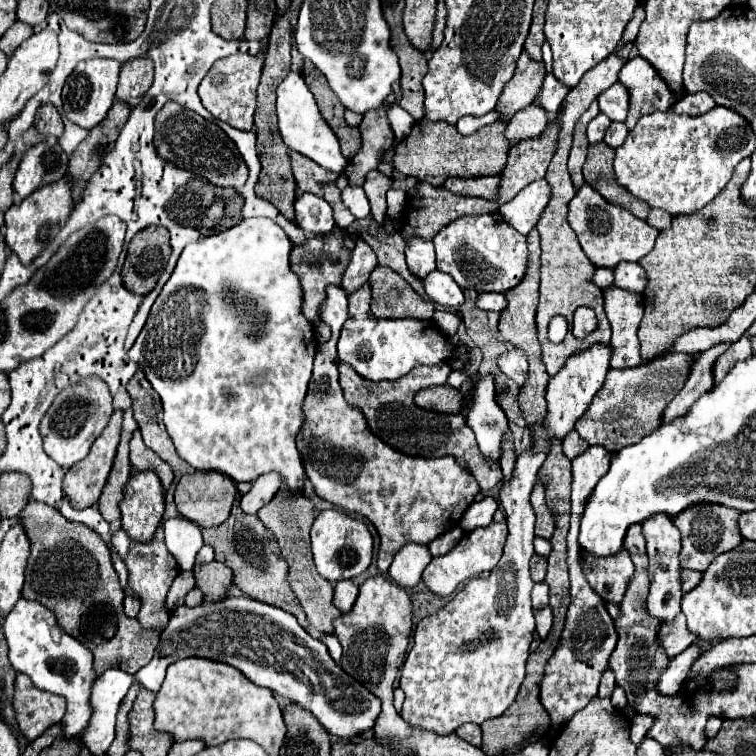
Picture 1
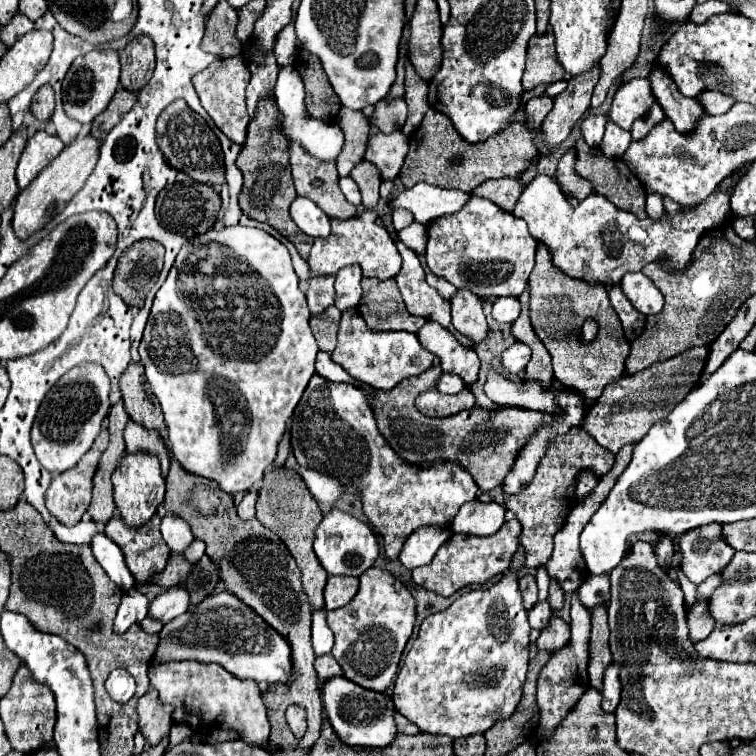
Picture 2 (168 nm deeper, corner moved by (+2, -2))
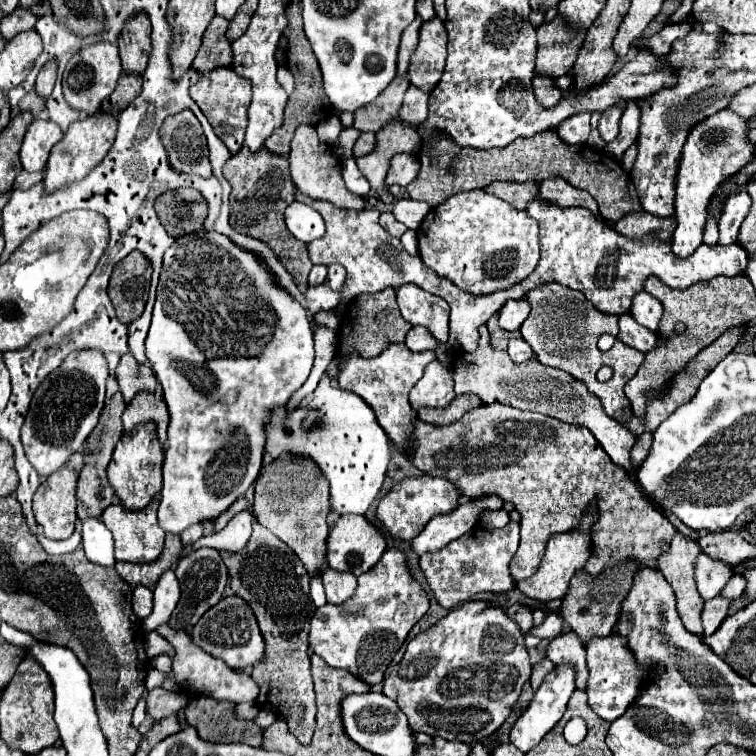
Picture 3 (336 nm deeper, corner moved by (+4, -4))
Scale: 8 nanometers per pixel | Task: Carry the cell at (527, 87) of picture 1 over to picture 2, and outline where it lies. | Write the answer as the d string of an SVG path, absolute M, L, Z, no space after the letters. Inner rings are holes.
M547 32L543 36L533 36L527 48L527 66L523 72L523 90L529 92L541 84L553 84L563 80L565 72L557 64L553 34Z

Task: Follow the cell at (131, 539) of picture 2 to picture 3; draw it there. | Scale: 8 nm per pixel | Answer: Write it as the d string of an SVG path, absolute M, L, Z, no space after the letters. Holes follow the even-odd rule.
M153 498L145 508L141 510L127 510L121 502L115 502L103 510L103 524L111 530L115 540L115 560L121 562L133 562L133 564L145 564L155 562L163 550L165 532L161 530L157 522L157 506L159 498Z

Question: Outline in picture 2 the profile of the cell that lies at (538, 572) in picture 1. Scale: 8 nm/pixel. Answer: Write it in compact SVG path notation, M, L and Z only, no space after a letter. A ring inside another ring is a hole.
M527 572L521 580L519 580L519 586L521 586L521 592L523 592L523 606L529 610L535 602L537 602L537 582L535 582L535 576L531 572Z

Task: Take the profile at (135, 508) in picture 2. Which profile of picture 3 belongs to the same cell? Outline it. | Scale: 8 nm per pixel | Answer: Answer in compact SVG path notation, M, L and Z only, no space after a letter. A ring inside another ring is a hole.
M145 422L141 426L135 426L129 434L123 434L123 438L117 442L117 448L113 452L113 460L109 462L109 468L107 468L109 482L115 488L117 498L129 510L145 508L145 504L149 504L161 490L163 448L155 436L157 436L157 432L153 430L153 422Z

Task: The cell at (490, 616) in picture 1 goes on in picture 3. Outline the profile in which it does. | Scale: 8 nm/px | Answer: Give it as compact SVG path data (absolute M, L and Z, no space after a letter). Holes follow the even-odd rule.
M465 602L463 606L453 608L429 630L419 632L407 644L403 660L399 662L399 666L395 666L393 674L387 674L383 682L383 692L387 694L387 698L399 704L399 708L409 718L409 726L413 732L425 732L429 736L439 736L445 740L475 744L497 734L497 730L509 718L529 676L529 654L523 644L523 634L519 632L519 626L507 618L503 608L489 606L485 602Z

